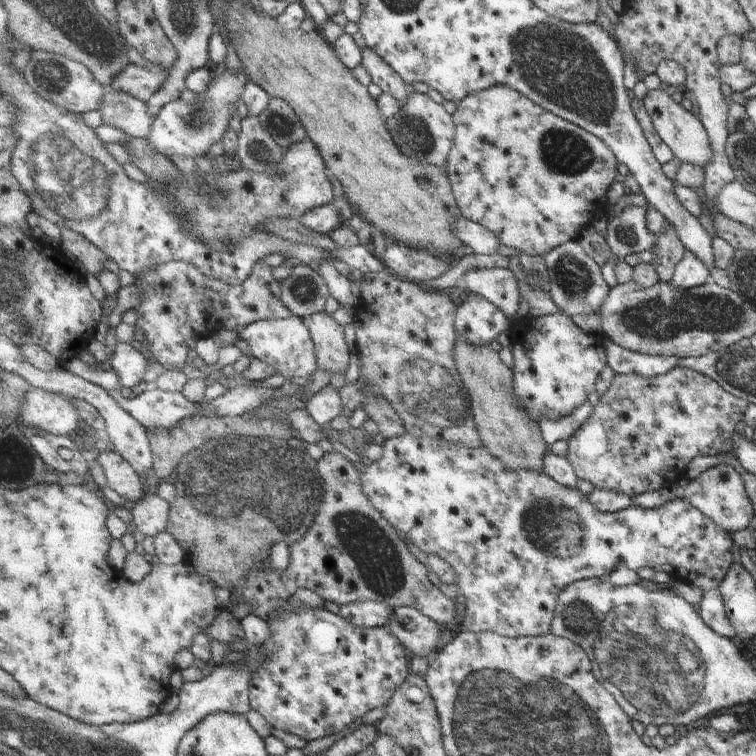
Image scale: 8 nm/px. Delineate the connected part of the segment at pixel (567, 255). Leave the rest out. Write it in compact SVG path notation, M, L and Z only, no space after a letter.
M577 240L557 246L556 250L544 256L544 260L548 268L546 289L559 311L569 317L579 316L581 318L597 313L600 307L606 304L609 288L601 277L599 267L589 256L585 255Z

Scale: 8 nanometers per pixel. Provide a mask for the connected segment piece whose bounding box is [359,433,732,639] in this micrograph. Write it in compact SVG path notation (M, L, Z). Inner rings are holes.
M406 433L404 436L389 439L383 446L381 458L365 466L364 471L359 473L360 484L366 498L391 526L399 533L405 535L419 551L425 554L435 554L445 560L453 568L456 576L456 585L460 593L467 598L467 614L463 620L463 629L479 633L490 631L509 639L520 637L539 637L552 633L552 621L555 608L557 607L557 594L572 585L574 581L582 579L605 579L608 574L619 568L625 568L636 572L639 568L649 568L655 572L665 572L675 581L691 583L698 586L701 591L717 589L727 570L732 564L729 548L732 547L731 535L723 533L709 518L703 517L695 508L692 508L683 498L677 497L664 506L653 509L643 509L636 506L626 507L613 513L601 513L594 510L587 502L586 496L576 490L568 490L560 486L546 473L533 473L522 469L514 472L507 469L495 456L492 456L484 447L468 448L461 444L454 444L443 440L417 437Z

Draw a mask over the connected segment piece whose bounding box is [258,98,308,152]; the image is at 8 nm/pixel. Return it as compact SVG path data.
M272 98L269 107L258 117L258 120L265 132L284 152L308 138L301 120L285 100Z

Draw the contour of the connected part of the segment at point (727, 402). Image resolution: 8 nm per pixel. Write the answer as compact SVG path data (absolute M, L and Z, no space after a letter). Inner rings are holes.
M674 367L665 372L663 375L657 375L649 379L645 379L635 374L628 373L627 375L615 375L611 380L607 391L599 396L597 404L595 404L592 414L583 422L583 425L571 436L567 441L567 454L564 458L572 467L573 473L577 479L581 479L592 484L594 489L602 489L610 492L615 492L627 497L635 498L641 493L658 491L663 488L663 484L671 484L675 480L679 480L685 476L686 466L692 458L696 456L712 456L721 454L721 452L729 452L730 437L735 434L734 426L742 420L742 415L748 406L742 399L736 398L731 394L722 390L713 380L710 380L704 375L698 374L691 370L683 370Z

